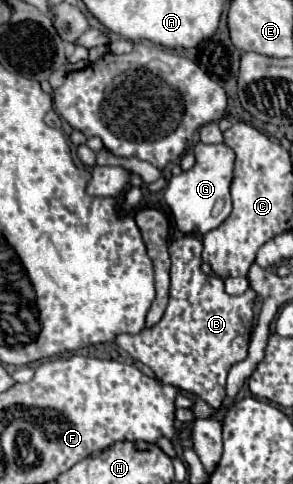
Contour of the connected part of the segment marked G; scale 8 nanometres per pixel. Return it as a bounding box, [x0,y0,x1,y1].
[164,143,234,237]

